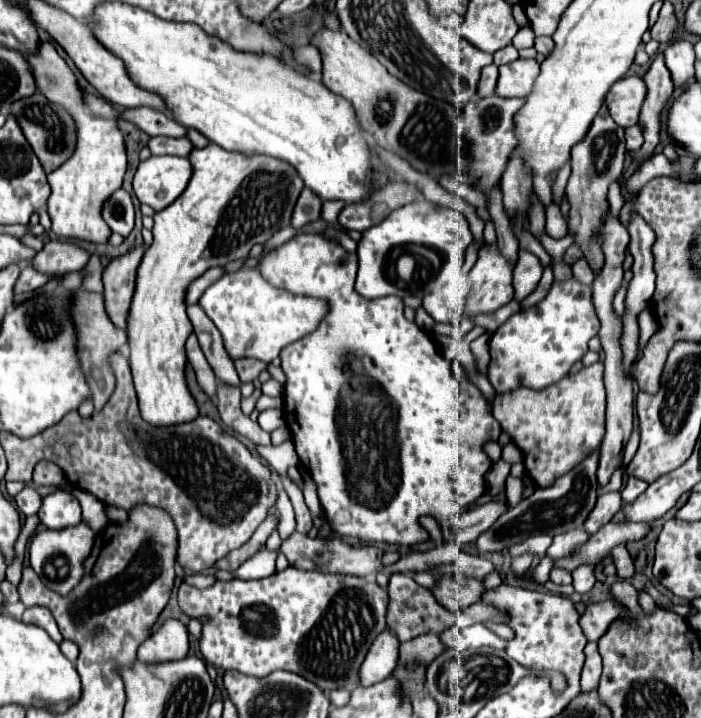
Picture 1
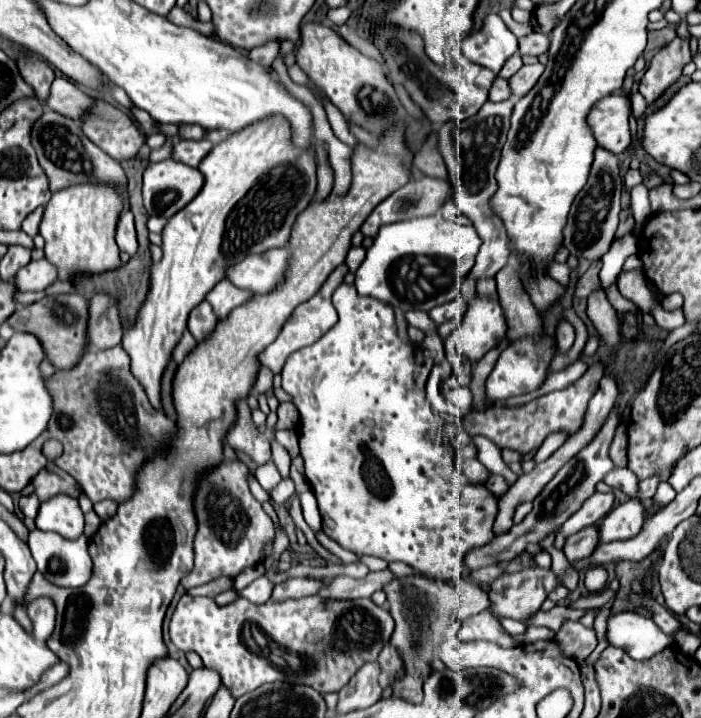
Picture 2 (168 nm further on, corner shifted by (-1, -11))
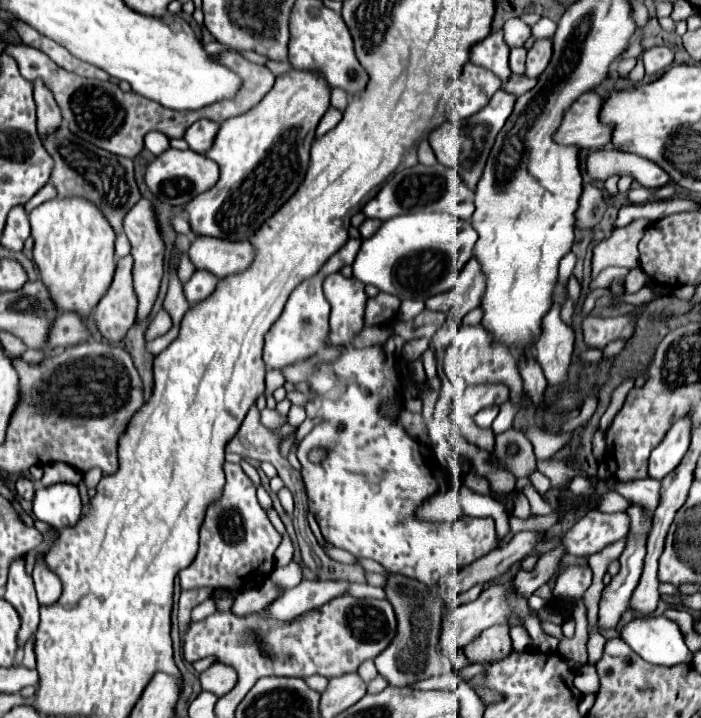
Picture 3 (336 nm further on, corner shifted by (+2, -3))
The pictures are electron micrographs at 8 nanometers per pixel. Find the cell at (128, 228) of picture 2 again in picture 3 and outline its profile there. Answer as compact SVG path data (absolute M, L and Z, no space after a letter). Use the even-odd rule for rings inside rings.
M142 198L124 218L124 234L130 238L132 244L132 258L134 258L134 268L132 268L132 280L136 288L136 298L138 298L138 310L136 310L136 320L144 320L150 316L150 310L156 302L160 282L164 276L164 254L166 254L166 242L160 232L160 224L156 218L154 204L146 198Z

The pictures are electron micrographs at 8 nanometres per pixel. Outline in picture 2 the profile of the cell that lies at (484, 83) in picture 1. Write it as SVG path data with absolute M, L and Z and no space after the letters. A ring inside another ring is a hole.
M497 78L489 90L489 100L493 102L501 102L501 100L507 100L511 98L511 92L509 92L509 86L507 86L507 80L503 78Z

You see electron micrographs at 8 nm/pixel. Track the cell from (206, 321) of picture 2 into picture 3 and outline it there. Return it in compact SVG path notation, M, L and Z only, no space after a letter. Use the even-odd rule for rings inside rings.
M196 270L192 274L192 278L184 284L184 294L186 294L190 306L204 300L204 298L208 298L214 292L216 284L218 284L218 278L212 272Z

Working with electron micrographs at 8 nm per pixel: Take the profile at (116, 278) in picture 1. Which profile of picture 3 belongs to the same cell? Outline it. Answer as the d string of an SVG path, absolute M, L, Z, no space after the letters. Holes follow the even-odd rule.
M64 312L52 322L48 348L66 348L78 342L86 342L88 338L90 338L90 332L86 330L82 318L74 312Z

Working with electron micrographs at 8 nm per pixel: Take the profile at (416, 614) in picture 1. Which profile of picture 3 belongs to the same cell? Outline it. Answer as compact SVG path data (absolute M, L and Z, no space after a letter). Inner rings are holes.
M366 660L366 662L362 662L360 664L360 668L358 668L358 676L368 684L370 680L374 680L376 678L376 666L374 666L374 662L372 660Z

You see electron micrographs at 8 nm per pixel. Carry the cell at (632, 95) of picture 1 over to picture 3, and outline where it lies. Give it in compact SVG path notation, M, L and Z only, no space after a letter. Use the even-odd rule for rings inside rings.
M594 92L582 94L564 114L564 122L560 122L554 140L558 144L578 146L584 150L604 148L610 142L612 128L602 124L598 118L602 102L604 98Z

